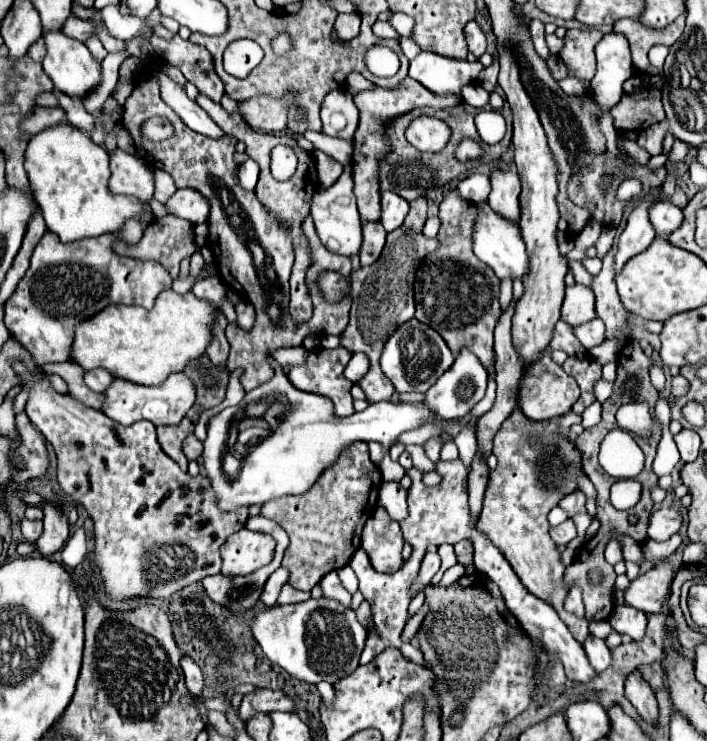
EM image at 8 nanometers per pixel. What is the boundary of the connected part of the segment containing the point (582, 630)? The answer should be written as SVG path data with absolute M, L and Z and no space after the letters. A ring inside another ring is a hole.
M520 408L502 424L494 436L492 454L498 458L498 468L490 472L490 482L484 494L484 506L478 520L480 530L502 550L520 582L530 594L548 602L564 620L568 630L578 642L584 642L588 632L588 620L578 618L564 610L568 588L564 586L566 566L560 560L560 552L548 534L548 512L558 506L566 490L576 490L576 466L580 462L578 448L560 432L556 422L530 422ZM538 434L540 446L530 446L528 438Z

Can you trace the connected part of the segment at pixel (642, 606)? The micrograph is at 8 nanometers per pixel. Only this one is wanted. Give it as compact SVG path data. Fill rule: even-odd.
M660 562L652 566L648 572L640 574L624 592L624 602L644 614L656 614L662 610L662 602L668 594L672 582L672 566L670 562Z

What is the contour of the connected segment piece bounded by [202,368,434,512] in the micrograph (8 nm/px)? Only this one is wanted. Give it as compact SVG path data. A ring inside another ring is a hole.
M278 368L270 382L248 392L238 406L230 406L210 418L208 436L204 440L204 452L202 452L204 470L208 480L212 482L212 488L216 490L216 502L220 510L232 512L242 506L264 504L272 498L304 494L312 486L312 482L316 482L320 472L330 464L334 464L338 454L354 440L364 440L364 442L376 440L384 448L388 448L402 432L422 426L428 418L434 418L434 414L426 406L394 404L394 402L374 402L368 404L368 408L362 412L354 412L352 416L346 418L336 418L332 410L332 402L328 398L296 390ZM268 396L274 398L284 396L290 402L290 408L286 410L286 414L280 416L280 424L258 446L250 448L248 456L242 460L242 468L238 476L232 478L222 468L222 460L228 444L228 426L234 420L236 412L244 410L250 402L258 402Z

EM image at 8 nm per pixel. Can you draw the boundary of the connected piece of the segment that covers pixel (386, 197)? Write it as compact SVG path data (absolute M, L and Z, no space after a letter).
M382 192L380 224L384 226L386 232L392 232L398 226L402 226L406 214L408 214L408 202L404 198L400 198L398 194L392 194L392 192Z

